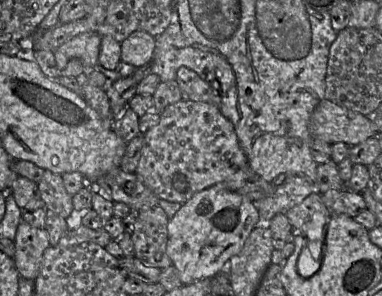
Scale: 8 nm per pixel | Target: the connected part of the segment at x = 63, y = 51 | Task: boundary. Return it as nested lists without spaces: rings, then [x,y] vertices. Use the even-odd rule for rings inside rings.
[[[95,31],[82,33],[61,45],[54,56],[59,70],[64,70],[69,60],[77,58],[83,66],[94,67],[99,63],[101,35]]]

